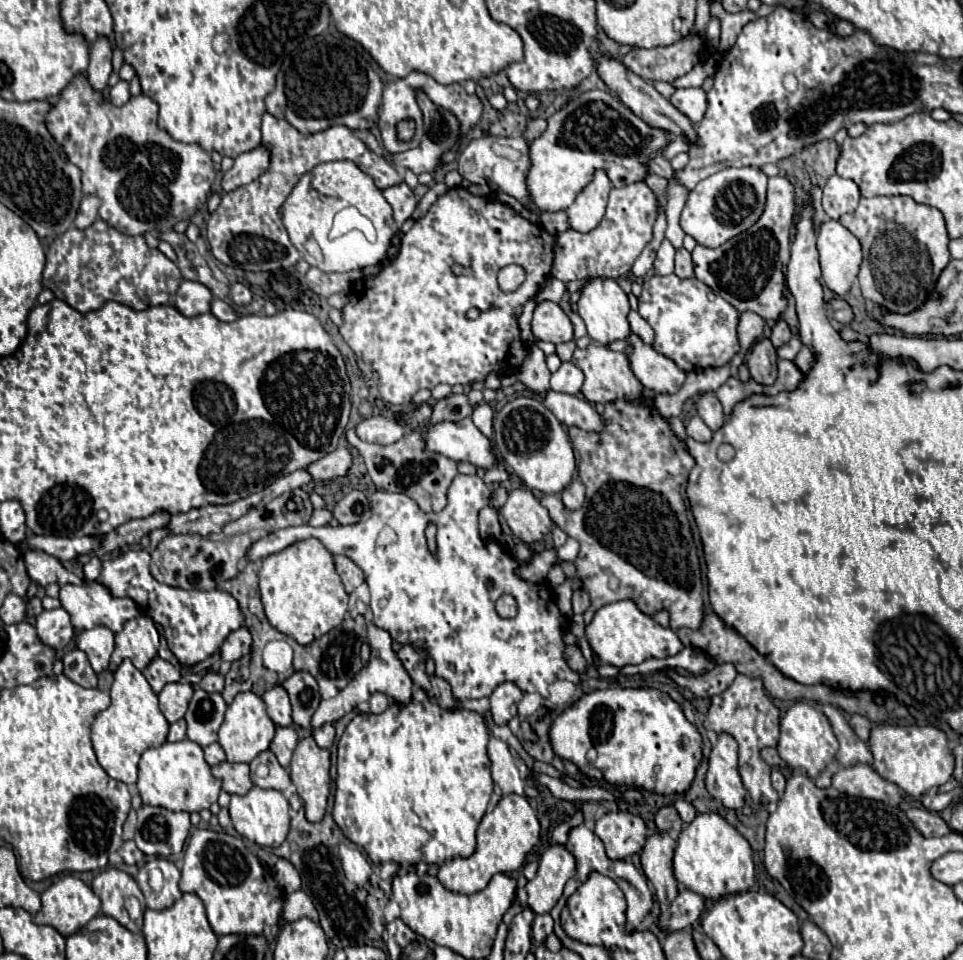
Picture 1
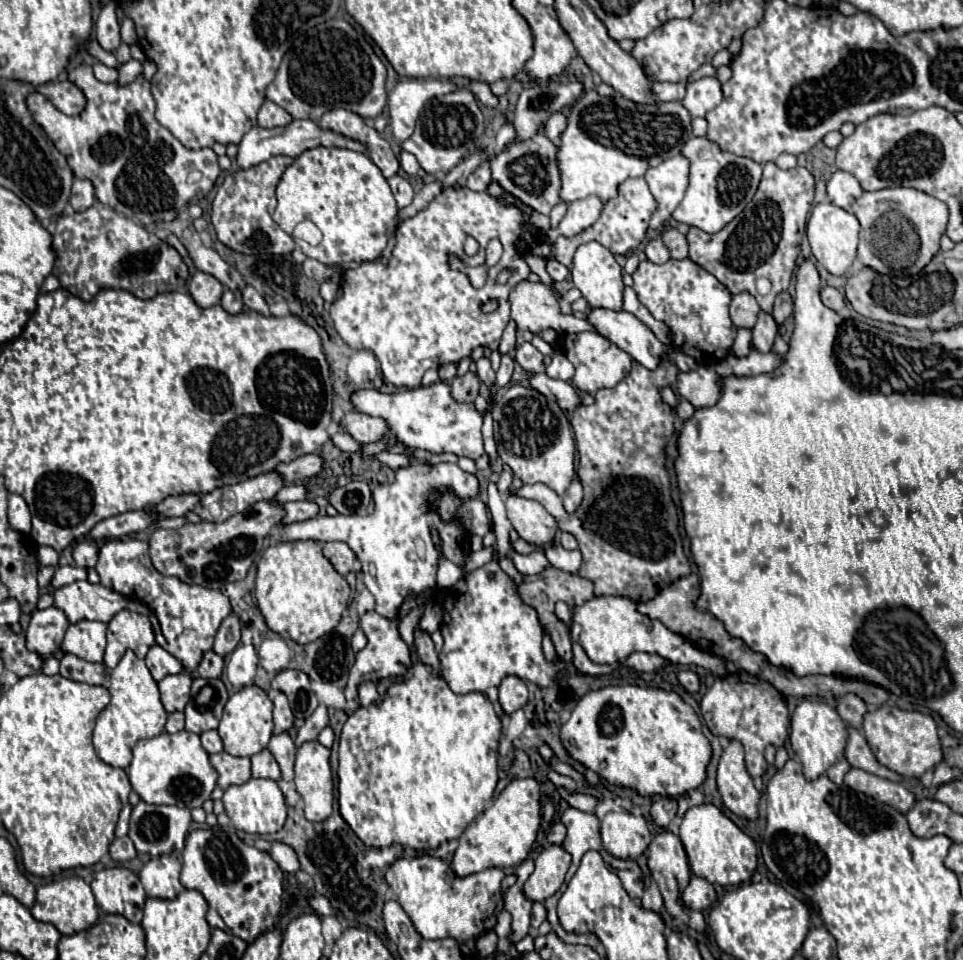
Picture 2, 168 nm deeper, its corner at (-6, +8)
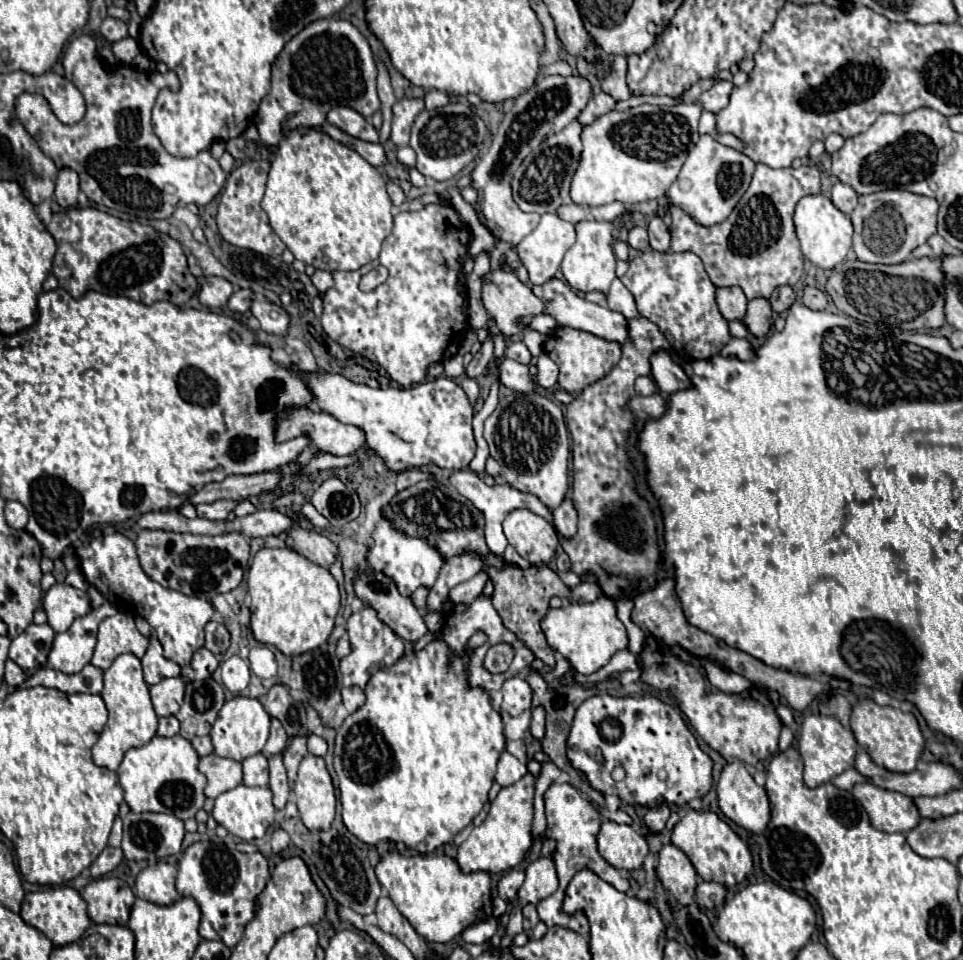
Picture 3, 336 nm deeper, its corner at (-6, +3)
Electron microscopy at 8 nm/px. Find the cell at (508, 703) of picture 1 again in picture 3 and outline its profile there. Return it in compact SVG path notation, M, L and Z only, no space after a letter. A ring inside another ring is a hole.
M513 677L507 679L503 683L503 703L501 703L501 711L509 713L509 715L521 715L523 711L531 709L531 687L525 679L521 677Z

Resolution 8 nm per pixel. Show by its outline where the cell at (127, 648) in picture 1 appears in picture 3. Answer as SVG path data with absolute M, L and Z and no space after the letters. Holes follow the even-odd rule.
M117 613L113 617L107 617L99 623L99 635L97 635L97 647L91 659L91 665L99 669L109 669L111 663L117 659L117 655L133 653L135 657L143 657L149 647L149 639L139 633L135 627L131 613Z

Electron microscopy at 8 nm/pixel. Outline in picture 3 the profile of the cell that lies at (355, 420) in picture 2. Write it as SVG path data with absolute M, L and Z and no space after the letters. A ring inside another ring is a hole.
M311 409L283 415L283 419L279 419L279 431L275 433L275 439L287 441L303 433L311 435L311 443L321 453L351 455L367 445L365 433L359 427L341 423L329 413L315 413Z

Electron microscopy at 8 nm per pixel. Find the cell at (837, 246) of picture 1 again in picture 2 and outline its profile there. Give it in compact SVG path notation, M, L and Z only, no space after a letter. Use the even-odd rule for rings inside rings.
M819 202L813 206L811 216L807 220L807 238L809 238L809 246L811 246L811 254L817 258L817 262L827 268L831 274L835 276L843 276L849 266L855 260L857 254L857 242L859 242L859 222L857 218L831 204L831 202Z

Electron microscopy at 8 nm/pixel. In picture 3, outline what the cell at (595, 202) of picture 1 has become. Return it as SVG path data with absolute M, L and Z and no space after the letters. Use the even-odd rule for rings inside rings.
M541 215L537 229L517 245L519 257L529 271L533 285L543 285L555 277L565 251L575 243L575 223L561 221L557 215Z

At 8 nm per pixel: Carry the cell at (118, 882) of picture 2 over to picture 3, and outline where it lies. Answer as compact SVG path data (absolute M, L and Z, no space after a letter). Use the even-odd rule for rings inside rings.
M99 877L85 887L83 899L89 905L87 913L91 921L127 925L131 907L137 897L123 879Z

